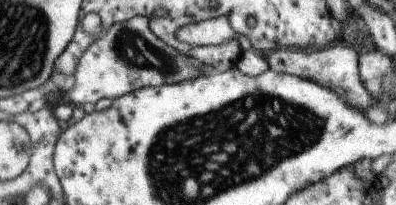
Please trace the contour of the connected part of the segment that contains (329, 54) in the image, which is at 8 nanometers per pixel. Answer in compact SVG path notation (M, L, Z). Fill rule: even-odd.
M335 45L319 51L279 48L262 55L268 70L311 80L323 87L328 87L362 112L367 113L368 109L374 105L376 99L365 87L360 76L360 53L354 48L343 47L343 45Z

